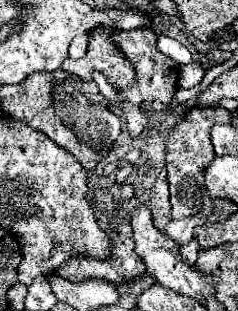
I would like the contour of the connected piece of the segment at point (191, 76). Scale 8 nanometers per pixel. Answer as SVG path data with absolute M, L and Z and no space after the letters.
M190 62L180 66L180 74L178 74L178 86L180 88L194 88L196 84L202 82L206 70L202 68L200 62Z

